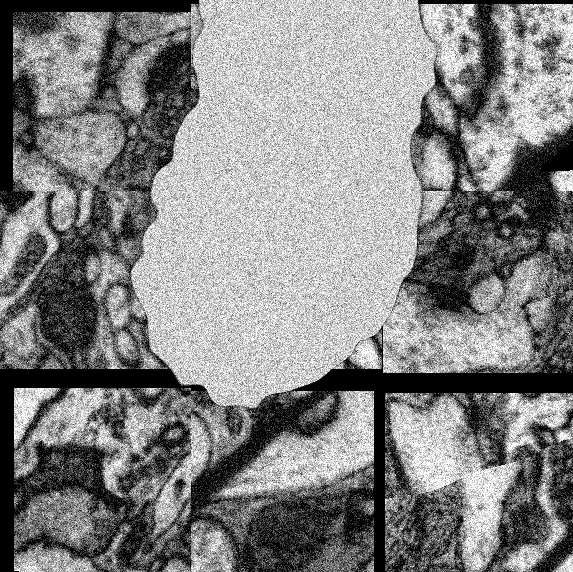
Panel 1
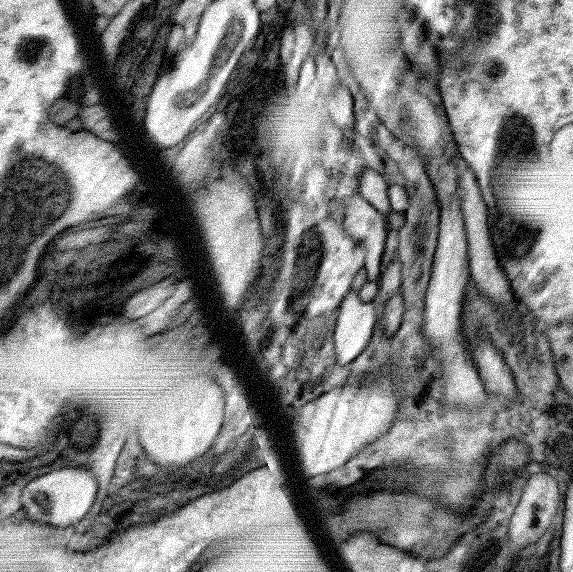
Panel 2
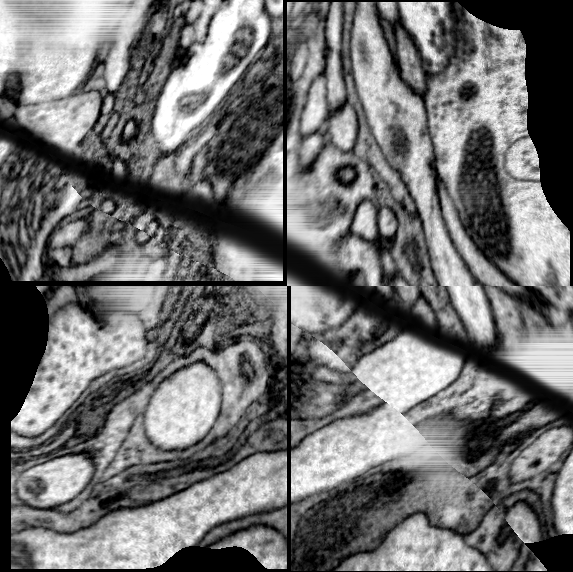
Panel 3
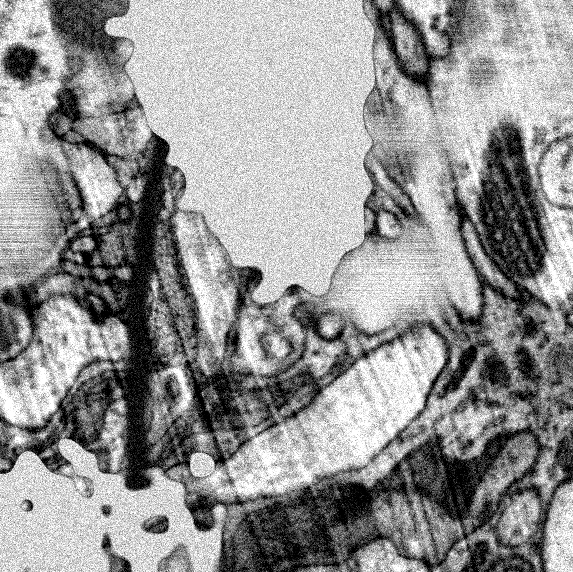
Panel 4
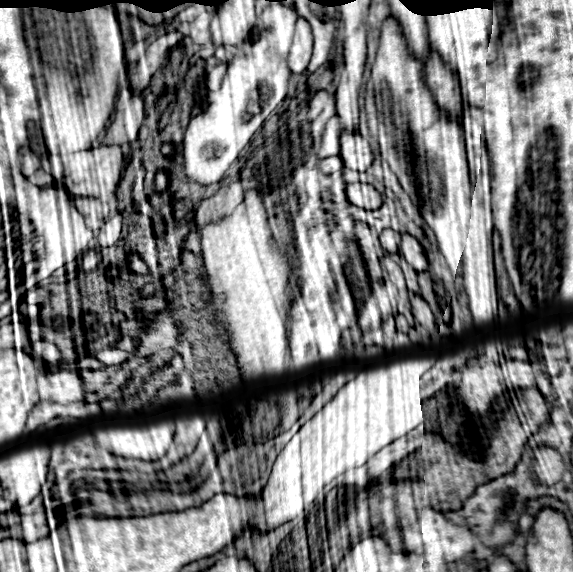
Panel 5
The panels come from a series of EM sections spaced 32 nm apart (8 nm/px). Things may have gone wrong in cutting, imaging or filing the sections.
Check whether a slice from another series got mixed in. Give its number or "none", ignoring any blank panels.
none

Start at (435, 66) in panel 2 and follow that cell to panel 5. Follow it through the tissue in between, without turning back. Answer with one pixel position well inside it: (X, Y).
(446, 88)

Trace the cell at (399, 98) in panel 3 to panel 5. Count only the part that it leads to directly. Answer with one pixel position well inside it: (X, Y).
(423, 145)

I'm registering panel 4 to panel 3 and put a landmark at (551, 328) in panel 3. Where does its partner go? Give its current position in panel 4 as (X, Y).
(541, 322)

